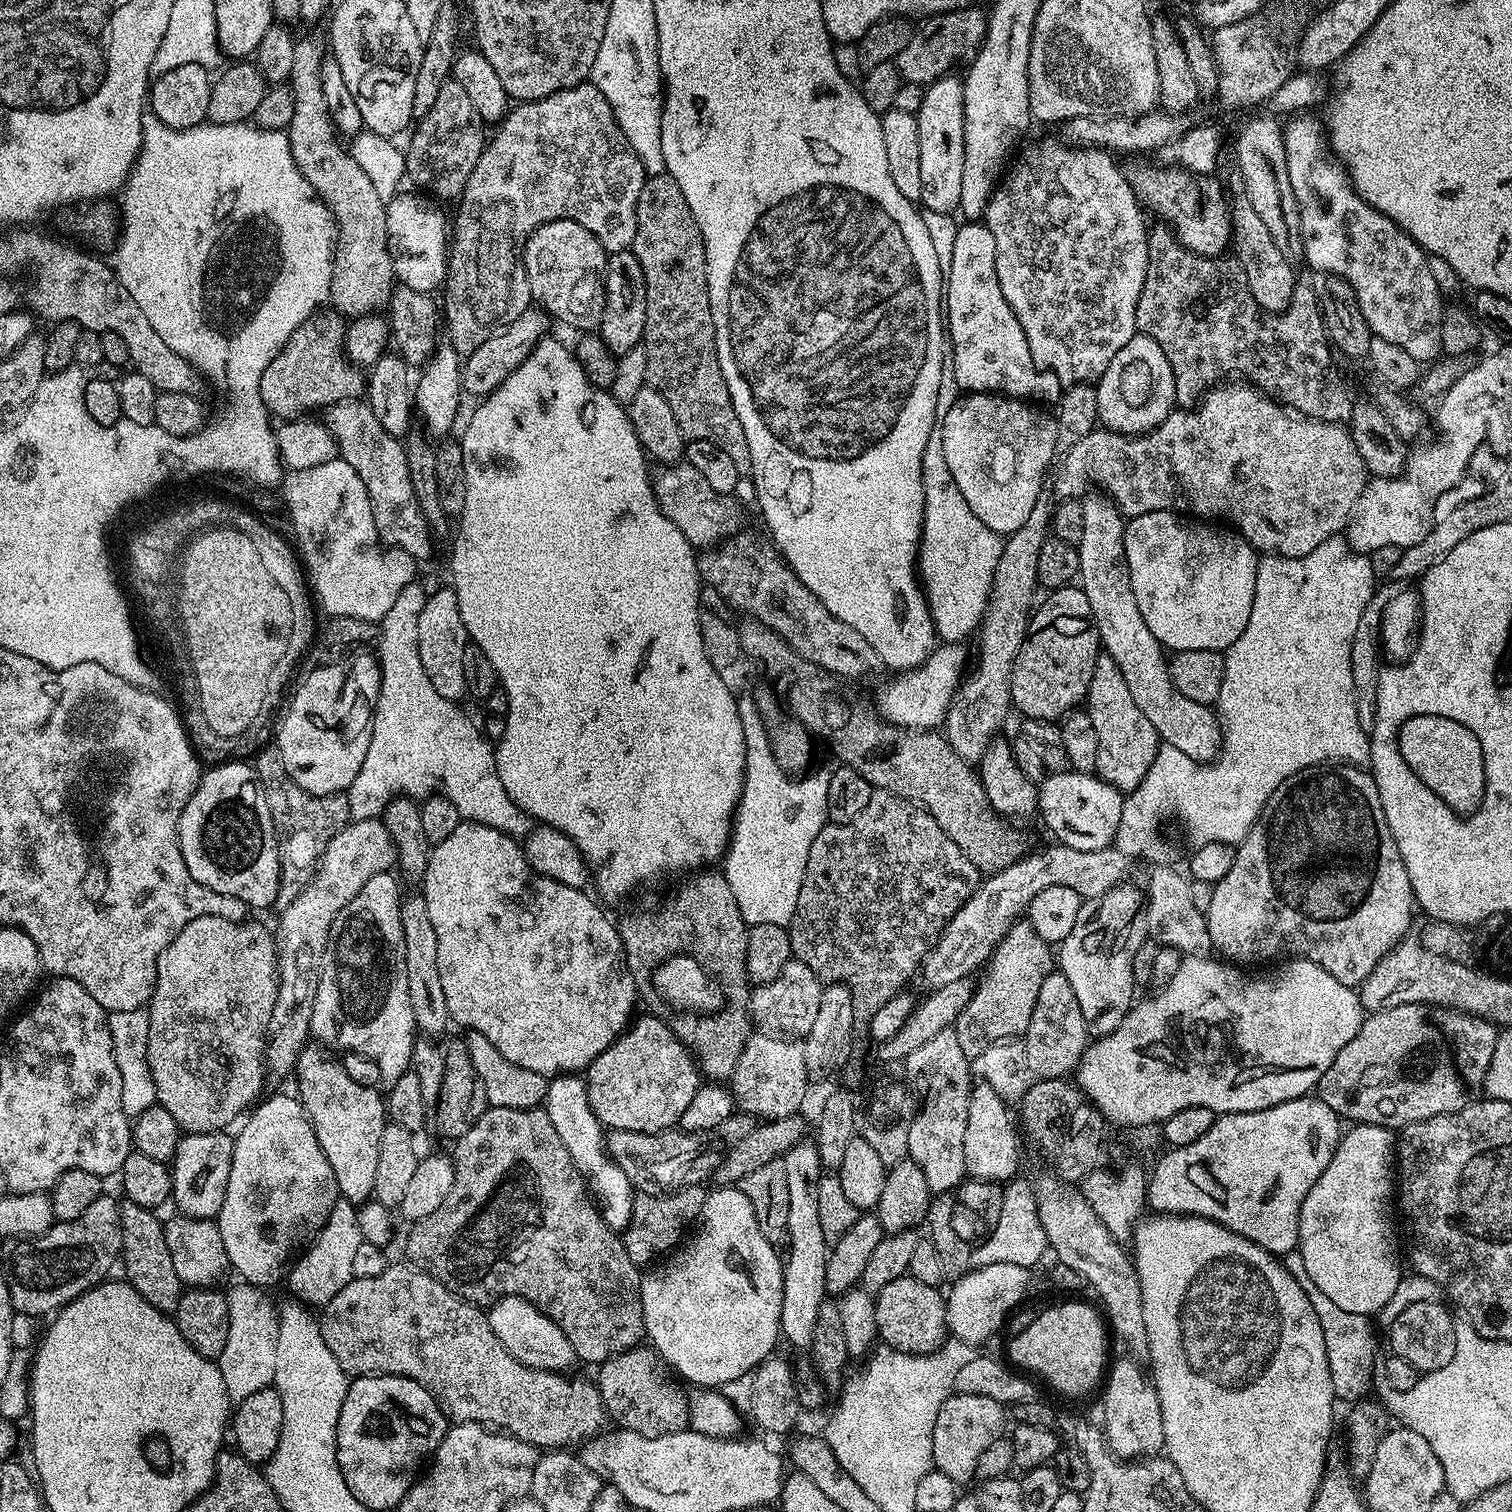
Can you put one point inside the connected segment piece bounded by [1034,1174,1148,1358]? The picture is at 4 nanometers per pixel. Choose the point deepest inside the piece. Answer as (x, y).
(1078, 1238)

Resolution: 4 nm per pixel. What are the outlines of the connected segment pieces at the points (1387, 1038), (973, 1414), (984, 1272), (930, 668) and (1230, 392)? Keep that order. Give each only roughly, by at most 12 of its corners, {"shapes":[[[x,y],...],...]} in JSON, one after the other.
{"shapes":[[[1365,1015],[1316,1083],[1348,1122],[1403,1130],[1481,1095],[1497,1025]],[[956,1392],[934,1418],[935,1471],[964,1486],[1005,1435],[1005,1405]],[[973,1268],[946,1292],[948,1332],[984,1344],[1021,1307],[1032,1272]],[[941,643],[882,685],[874,708],[905,729],[939,729],[970,652]],[[1247,382],[1059,457],[1125,517],[1221,516],[1257,553],[1341,535],[1370,473],[1344,424]]]}

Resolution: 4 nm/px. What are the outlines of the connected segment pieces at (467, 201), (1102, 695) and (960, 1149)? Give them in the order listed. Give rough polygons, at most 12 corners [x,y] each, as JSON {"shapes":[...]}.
{"shapes":[[[591,82],[517,103],[458,197],[464,358],[533,303],[529,234],[634,242],[642,162]],[[1094,662],[1086,710],[1095,775],[1120,792],[1146,778],[1162,741],[1122,670]],[[952,1028],[906,1059],[908,1155],[933,1194],[966,1179],[974,1077]]]}

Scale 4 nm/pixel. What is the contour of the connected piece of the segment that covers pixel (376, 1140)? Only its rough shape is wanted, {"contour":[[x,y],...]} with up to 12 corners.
{"contour":[[305,1047],[295,1091],[359,1206],[374,1190],[386,1100],[323,1047]]}

